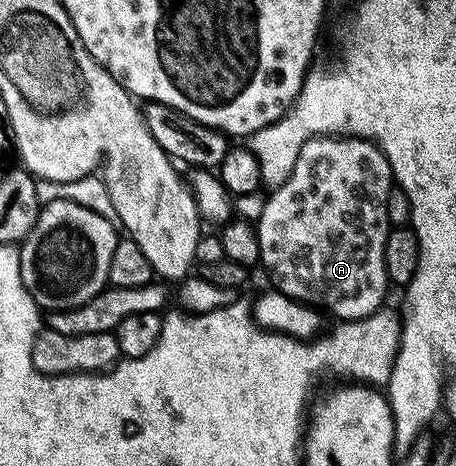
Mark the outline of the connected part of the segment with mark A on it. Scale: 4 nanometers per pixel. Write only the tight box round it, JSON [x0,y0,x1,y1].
[256,136,392,322]

